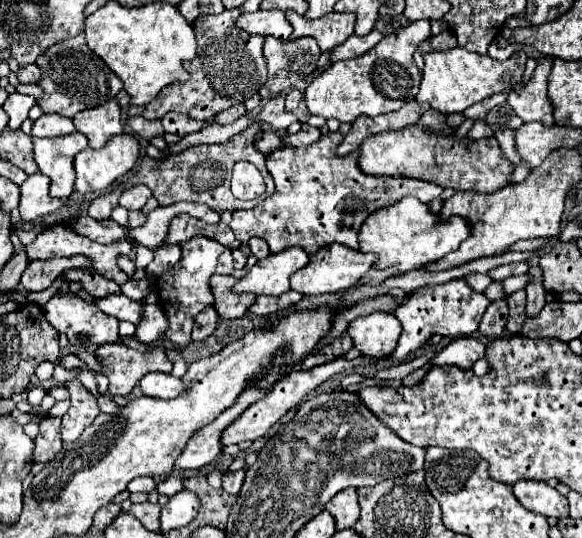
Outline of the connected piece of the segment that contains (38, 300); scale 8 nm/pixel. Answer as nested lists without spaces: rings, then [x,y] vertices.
[[[62,277],[56,279],[56,283],[52,283],[46,291],[38,291],[38,293],[28,293],[28,303],[36,303],[36,305],[44,305],[58,289],[60,289],[60,283],[62,283]]]

